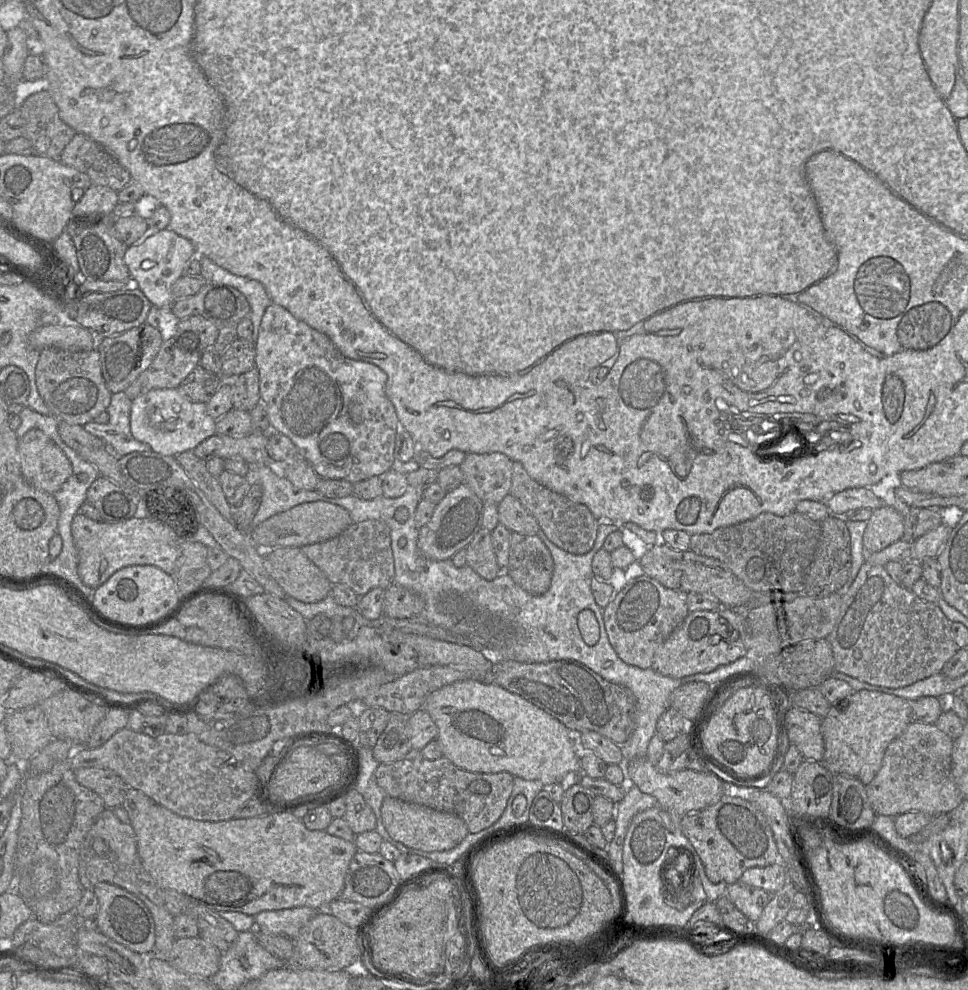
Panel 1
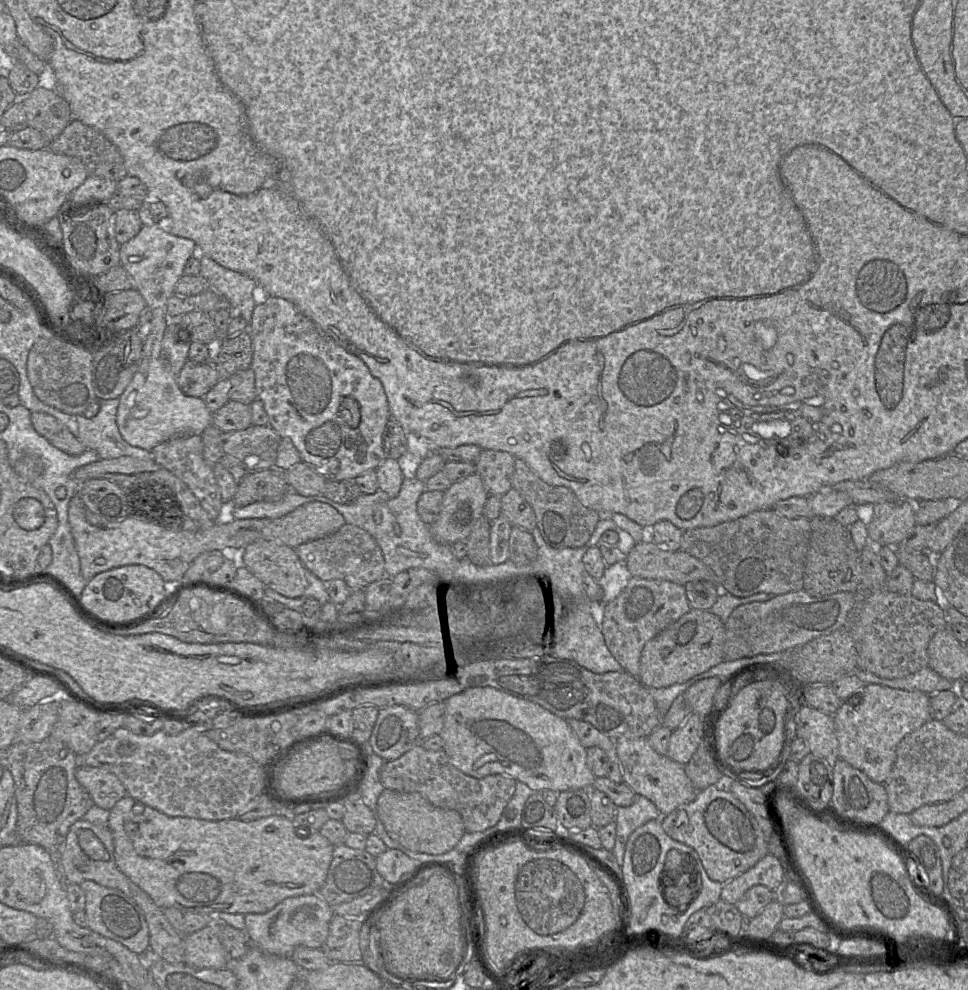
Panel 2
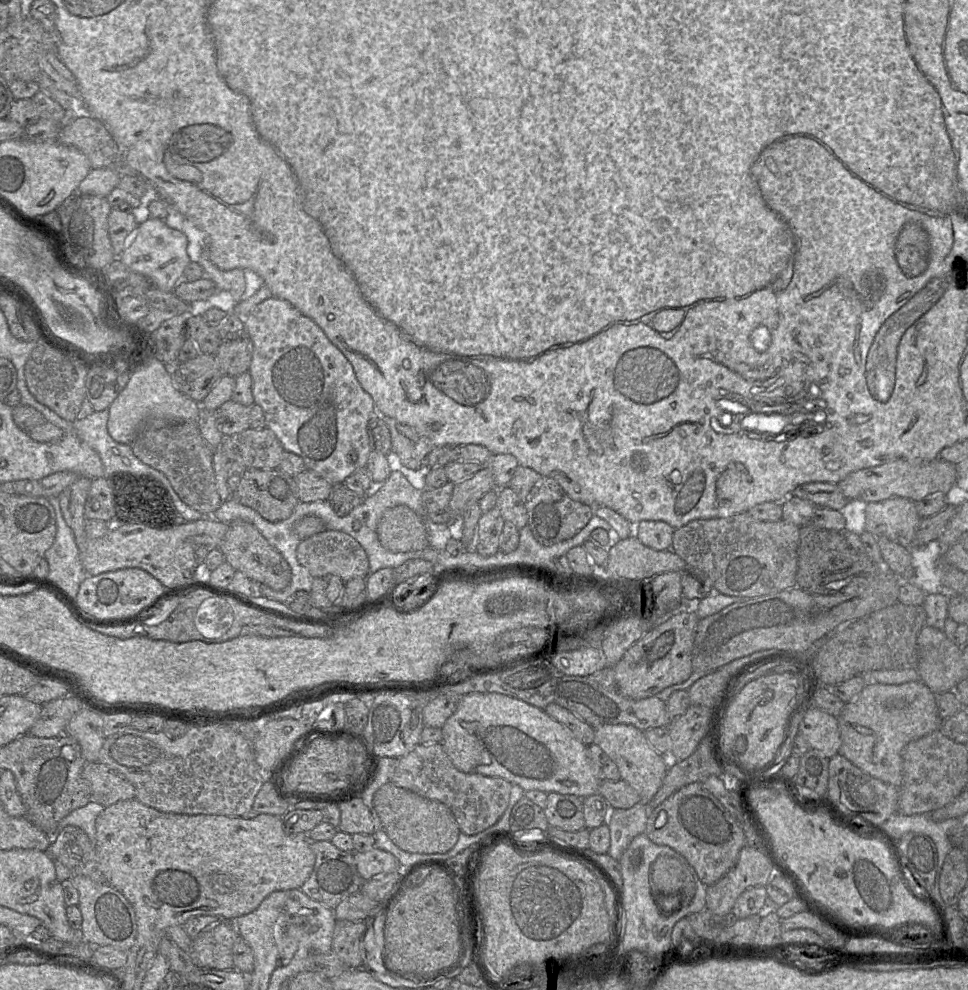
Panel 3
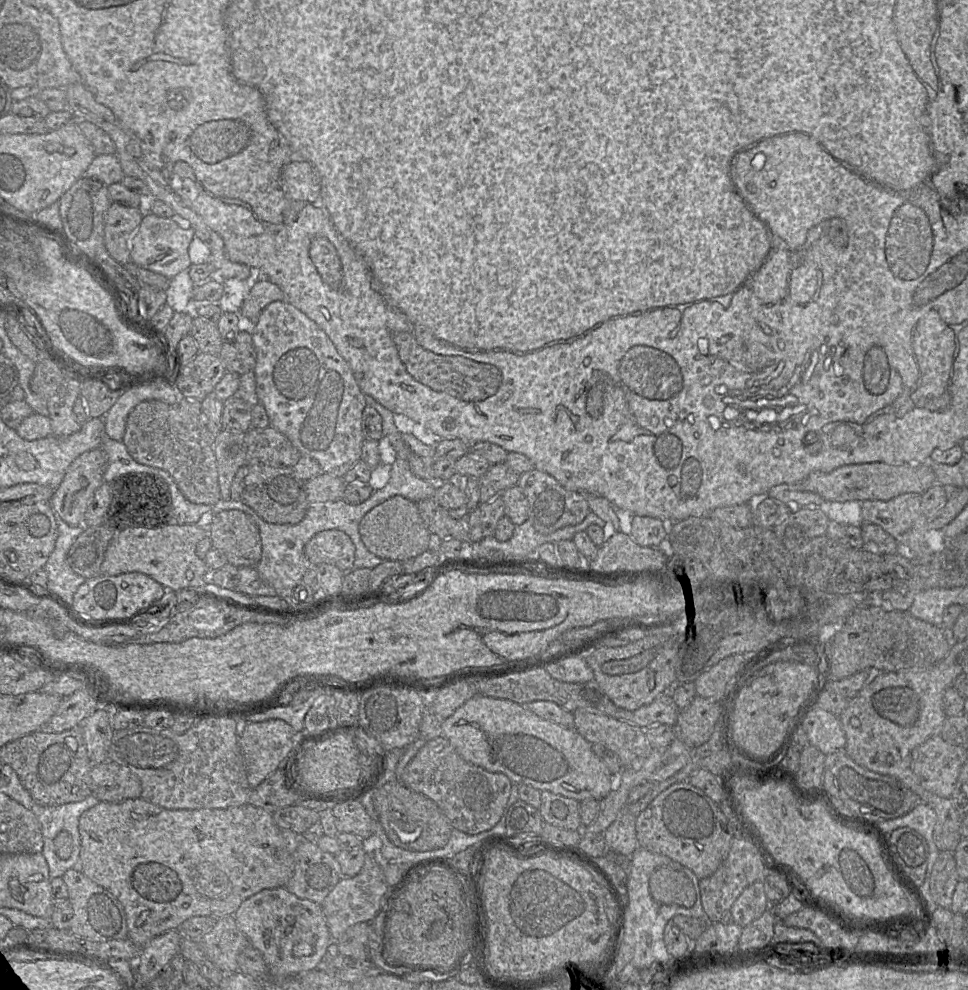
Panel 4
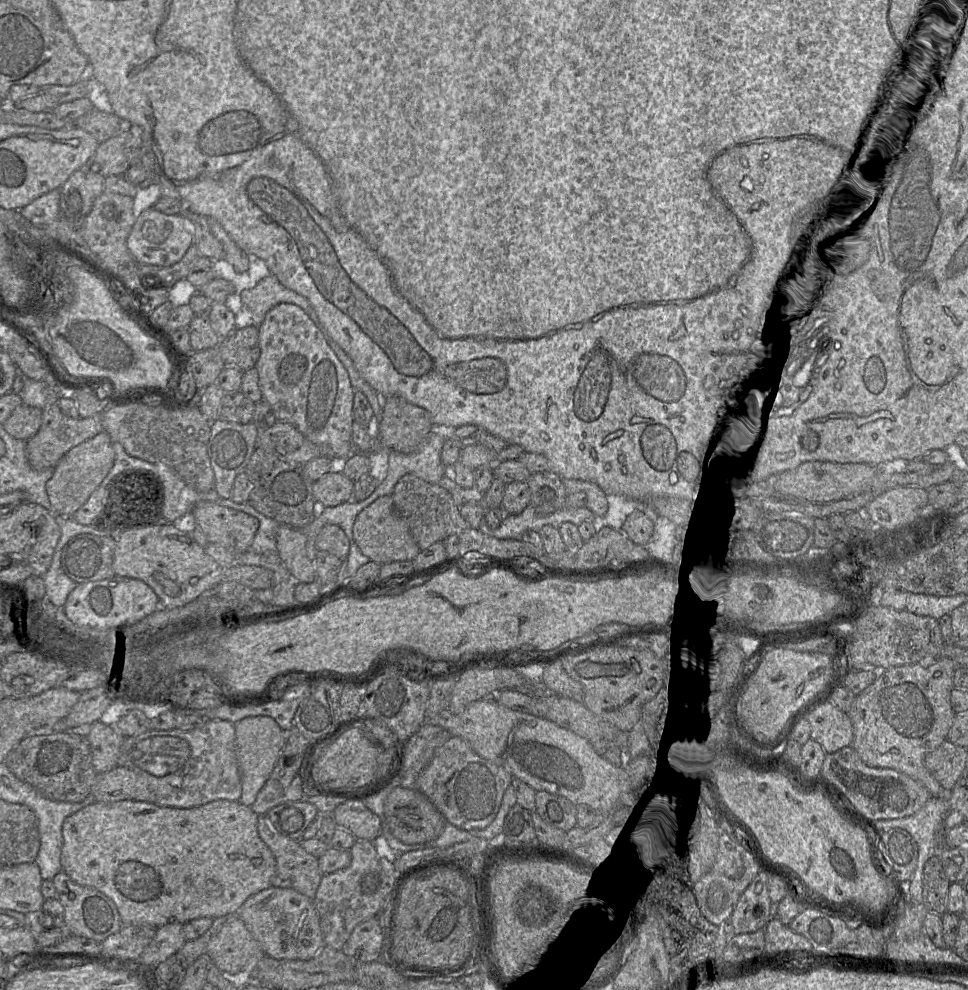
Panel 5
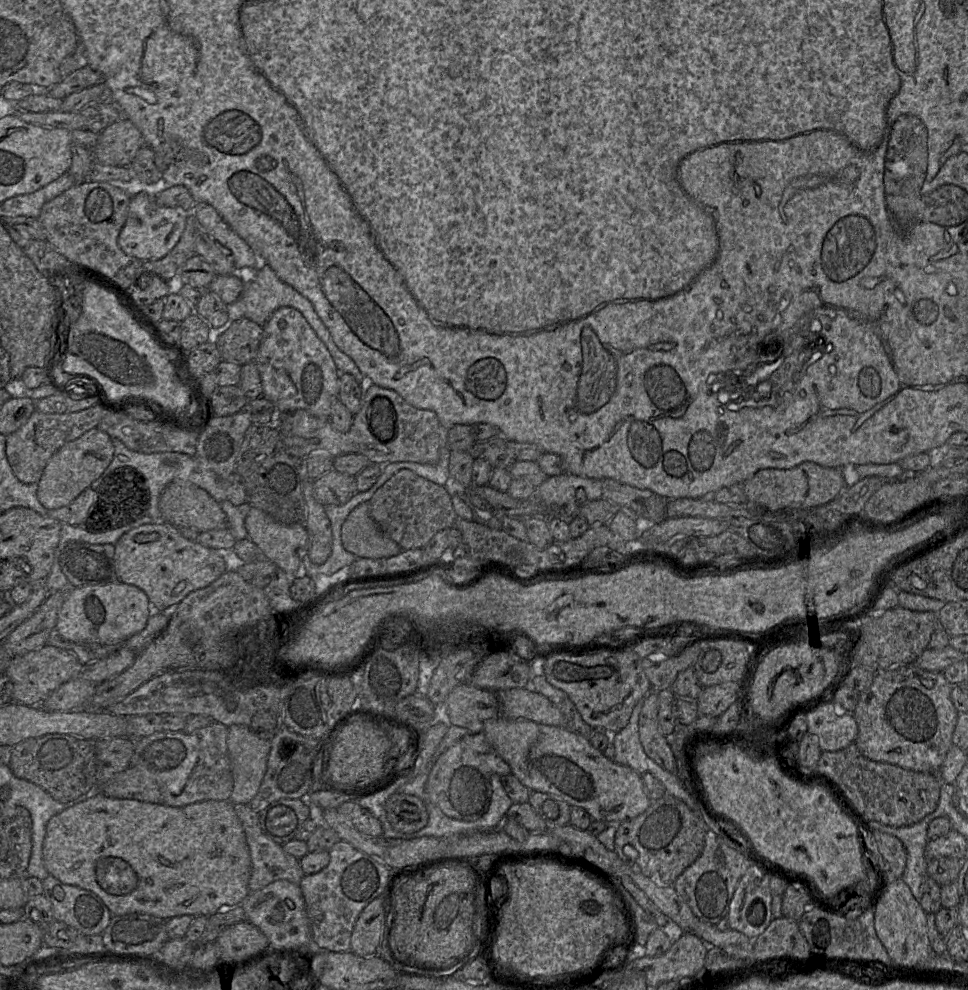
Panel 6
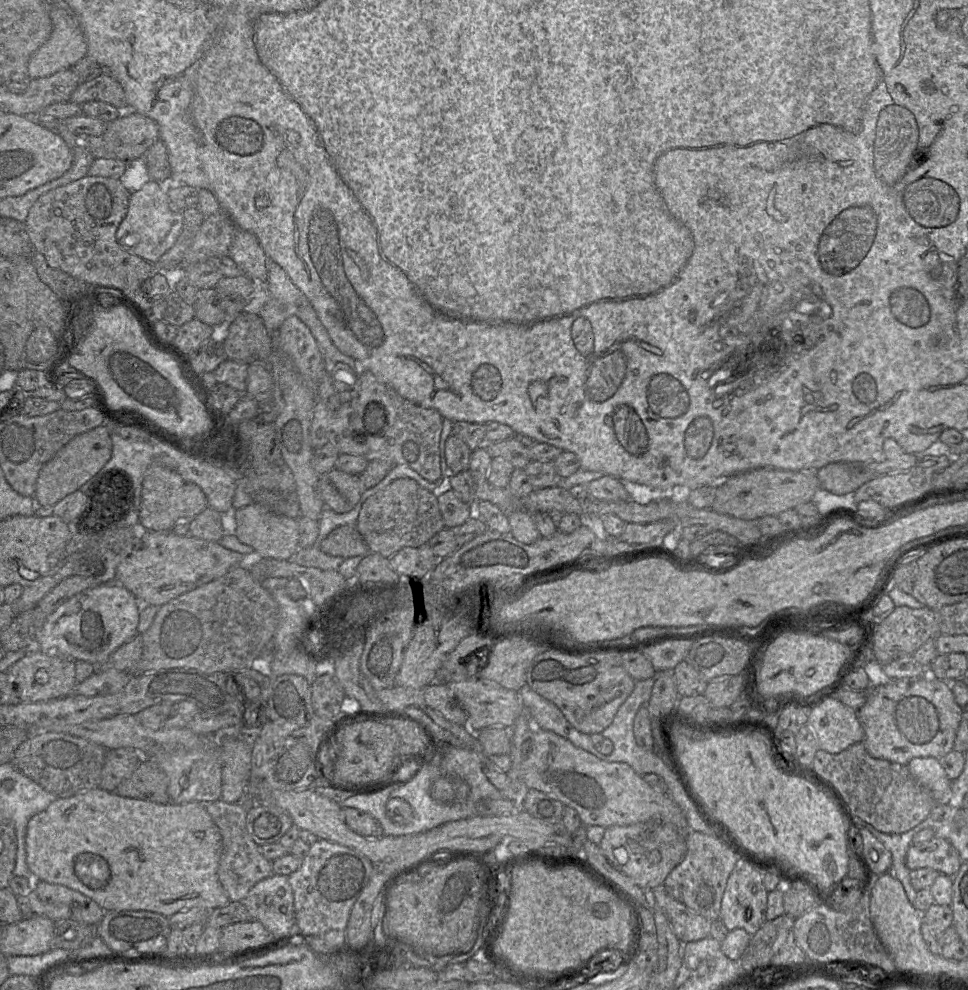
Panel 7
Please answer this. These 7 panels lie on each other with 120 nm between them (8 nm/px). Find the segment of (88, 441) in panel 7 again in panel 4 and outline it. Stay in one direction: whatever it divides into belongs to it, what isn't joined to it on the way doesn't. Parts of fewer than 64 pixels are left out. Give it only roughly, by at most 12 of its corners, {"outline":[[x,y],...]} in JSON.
{"outline":[[98,447],[68,467],[50,504],[70,526],[83,524],[103,483]]}

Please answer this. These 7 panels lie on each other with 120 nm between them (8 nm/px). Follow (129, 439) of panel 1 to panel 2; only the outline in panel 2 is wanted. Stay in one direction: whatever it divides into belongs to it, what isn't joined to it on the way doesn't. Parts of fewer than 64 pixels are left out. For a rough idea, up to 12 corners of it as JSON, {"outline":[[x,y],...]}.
{"outline":[[119,398],[99,400],[92,418],[76,415],[78,440],[100,459],[152,459],[121,436]]}

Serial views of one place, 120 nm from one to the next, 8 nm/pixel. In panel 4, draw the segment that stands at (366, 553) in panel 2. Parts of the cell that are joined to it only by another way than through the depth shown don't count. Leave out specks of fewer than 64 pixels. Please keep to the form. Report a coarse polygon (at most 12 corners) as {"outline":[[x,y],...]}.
{"outline":[[337,529],[317,533],[305,545],[310,564],[350,572],[351,538]]}

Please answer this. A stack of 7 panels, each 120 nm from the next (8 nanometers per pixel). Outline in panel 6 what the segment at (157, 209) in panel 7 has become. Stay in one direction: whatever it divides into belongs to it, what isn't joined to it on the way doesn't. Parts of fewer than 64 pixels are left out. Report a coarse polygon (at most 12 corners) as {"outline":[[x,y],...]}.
{"outline":[[131,198],[118,245],[142,261],[162,259],[179,242],[188,214]]}

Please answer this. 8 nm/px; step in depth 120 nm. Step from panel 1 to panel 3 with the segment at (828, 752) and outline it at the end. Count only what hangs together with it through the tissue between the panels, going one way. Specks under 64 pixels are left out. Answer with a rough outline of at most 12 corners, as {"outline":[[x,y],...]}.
{"outline":[[921,680],[866,684],[838,753],[898,788],[903,748],[940,730]]}

